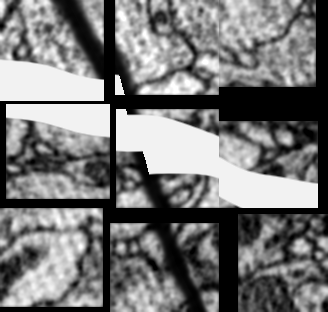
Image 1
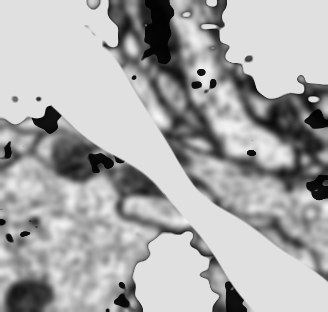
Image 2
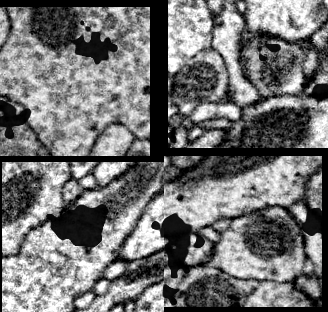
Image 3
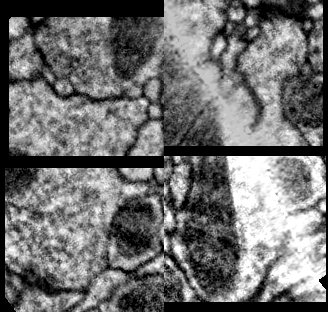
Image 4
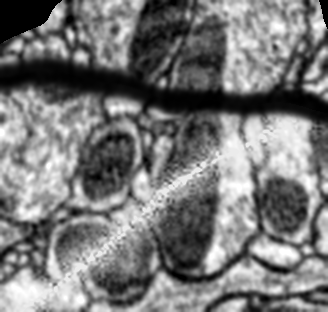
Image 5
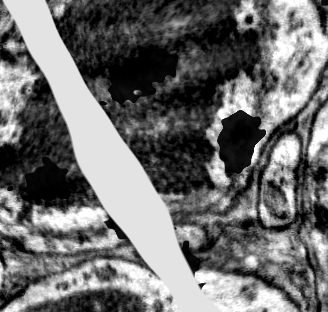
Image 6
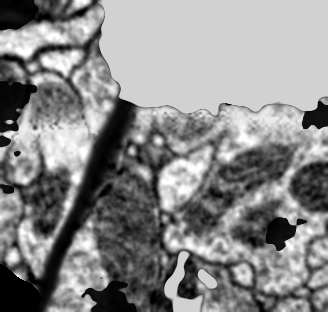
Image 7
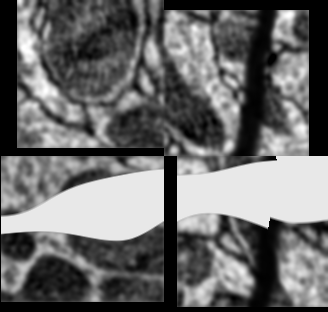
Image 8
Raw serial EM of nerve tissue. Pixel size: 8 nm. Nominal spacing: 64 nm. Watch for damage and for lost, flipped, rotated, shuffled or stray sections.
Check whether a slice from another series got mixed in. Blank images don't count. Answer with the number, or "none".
6

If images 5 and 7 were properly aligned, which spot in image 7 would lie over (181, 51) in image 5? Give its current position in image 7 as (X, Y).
(153, 282)

